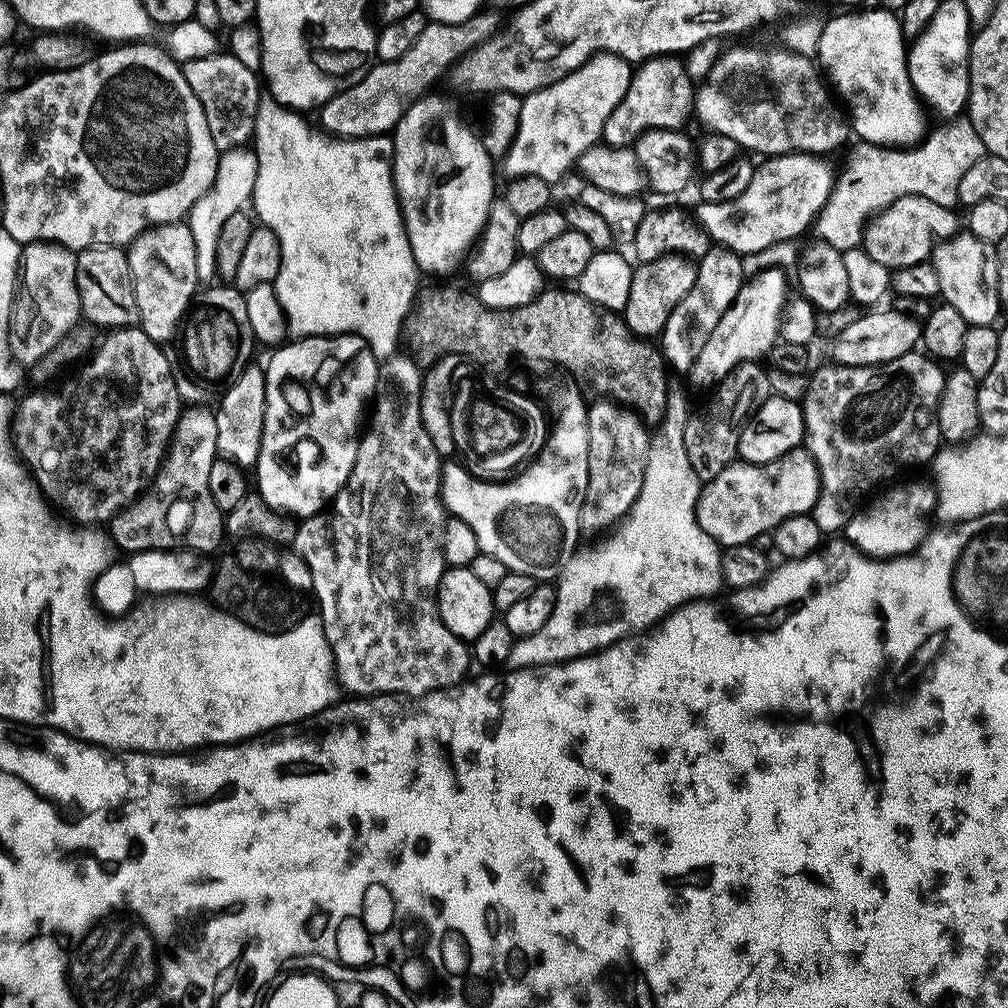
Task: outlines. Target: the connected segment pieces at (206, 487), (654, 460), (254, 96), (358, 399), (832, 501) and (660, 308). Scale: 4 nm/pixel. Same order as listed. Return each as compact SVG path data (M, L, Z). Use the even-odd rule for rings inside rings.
M185 407L180 421L172 433L168 451L161 463L155 480L143 494L132 503L121 508L110 521L110 535L113 544L121 553L155 552L157 550L191 550L201 554L212 554L223 540L226 540L226 516L210 494L210 466L217 460L216 443L221 443L218 434L218 416L208 408Z
M676 386L669 387L668 405L663 420L651 433L642 490L632 504L631 512L611 533L613 536L605 544L596 544L593 548L581 547L565 559L558 575L560 584L554 602L554 614L546 618L546 626L542 626L542 630L534 630L534 634L519 637L513 643L507 663L509 669L564 664L580 656L590 656L597 650L608 649L629 634L651 629L669 612L675 612L683 604L717 595L715 592L724 584L724 575L720 569L722 548L714 538L710 538L710 534L706 534L706 530L702 530L702 526L698 526L696 503L700 497L702 481L698 474L694 474L690 458L686 458L684 431L689 422L687 402L680 397Z
M231 54L187 60L182 64L182 71L186 82L190 82L190 90L194 90L194 98L202 102L206 126L210 126L210 138L214 138L217 153L247 145L256 130L256 111L262 99L262 84L257 73L242 66Z
M321 334L318 336L306 336L303 338L293 339L291 342L285 342L279 347L275 349L276 352L272 357L269 358L268 364L266 363L266 367L264 368L264 385L266 386L266 410L264 411L264 433L262 434L262 438L260 439L260 443L258 445L258 451L260 451L260 457L256 460L256 480L254 476L254 484L258 487L258 495L263 498L263 500L267 501L270 507L275 508L285 514L291 514L296 518L307 518L310 516L316 515L318 512L323 512L325 509L329 507L335 501L335 498L339 492L344 488L344 483L350 478L350 474L352 473L352 467L354 466L354 462L356 461L356 455L358 454L358 446L360 445L360 441L358 439L358 433L362 428L362 420L360 424L360 415L364 412L364 403L371 401L373 399L374 393L376 391L376 378L378 375L378 361L376 356L373 354L371 348L368 347L368 343L363 340L360 336L354 336L351 334Z
M913 350L902 354L893 360L887 360L884 364L838 364L835 362L828 362L825 368L820 368L816 373L811 373L812 381L808 384L808 389L804 392L804 400L802 399L802 407L804 409L804 444L807 447L808 453L814 458L816 469L820 472L820 493L816 499L816 505L812 507L811 515L814 522L818 522L821 533L836 534L839 530L847 529L849 520L852 519L854 513L857 511L860 499L867 494L871 488L879 486L883 480L895 481L903 468L912 468L915 464L927 465L929 462L935 460L937 452L942 447L940 439L940 431L938 430L938 422L936 421L936 407L940 401L940 395L944 389L944 377L946 375L945 369L940 369L941 365L937 363L933 357L925 354L920 350Z
M665 254L653 261L637 263L630 282L630 298L626 298L622 313L622 319L628 329L641 338L659 337L674 306L678 306L678 302L682 302L682 298L690 294L690 286L694 286L695 277L696 264L686 255Z

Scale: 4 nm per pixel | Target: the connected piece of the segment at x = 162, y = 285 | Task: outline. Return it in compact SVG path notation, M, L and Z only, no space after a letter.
M187 223L158 224L145 228L141 236L137 236L128 248L132 278L135 282L135 298L138 299L140 314L139 327L151 340L156 343L165 343L175 330L179 329L185 312L191 305L190 298L197 293L196 284L200 282L197 274L197 252L194 250L194 234L190 234Z

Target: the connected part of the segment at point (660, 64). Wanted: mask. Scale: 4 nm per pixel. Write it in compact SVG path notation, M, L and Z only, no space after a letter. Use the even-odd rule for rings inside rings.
M675 55L653 56L643 61L633 71L632 81L618 106L606 118L603 143L609 146L632 146L643 132L654 128L680 130L685 126L688 115L694 112L694 88L688 72L679 64Z

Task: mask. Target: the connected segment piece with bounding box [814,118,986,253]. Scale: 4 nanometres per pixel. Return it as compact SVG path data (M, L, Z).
M952 118L941 124L944 124L941 128L933 132L931 129L923 142L907 150L896 146L857 143L852 157L835 177L832 193L828 195L824 209L814 221L816 236L841 253L859 248L868 221L903 196L930 198L930 202L938 202L938 206L955 209L960 199L958 186L966 170L970 170L974 162L986 155L986 149L971 120Z

